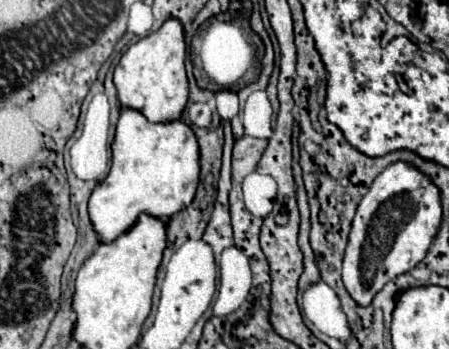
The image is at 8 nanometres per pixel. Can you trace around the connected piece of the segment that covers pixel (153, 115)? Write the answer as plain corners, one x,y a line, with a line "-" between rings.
169,18
157,32
129,46
115,68
115,86
121,104
139,110
149,122
179,118
187,104
183,24
177,18

